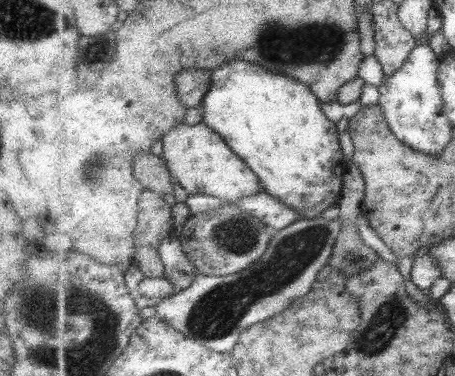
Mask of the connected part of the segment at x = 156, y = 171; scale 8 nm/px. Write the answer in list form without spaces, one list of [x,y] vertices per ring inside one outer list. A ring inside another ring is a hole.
[[[140,151],[134,159],[134,173],[147,190],[160,194],[174,193],[175,182],[162,155]]]

